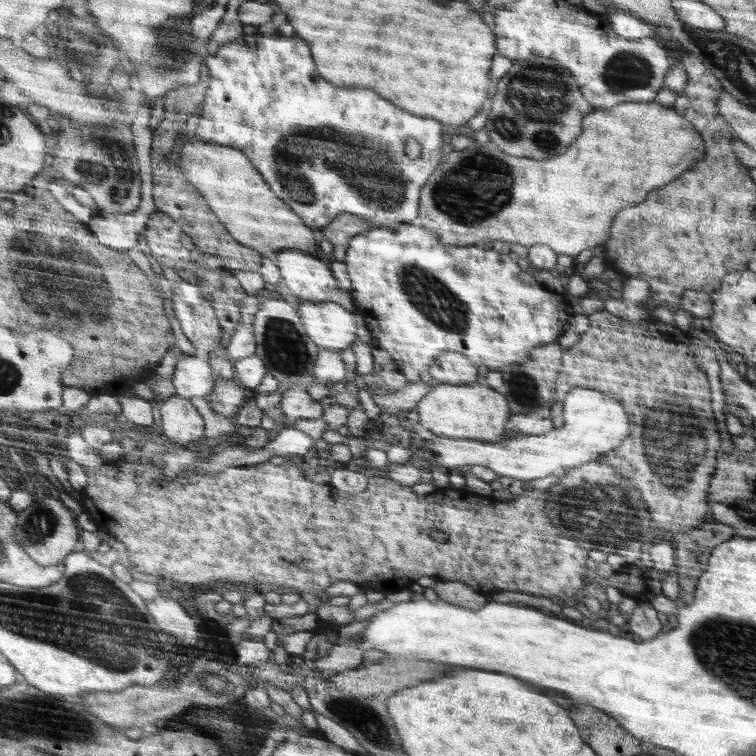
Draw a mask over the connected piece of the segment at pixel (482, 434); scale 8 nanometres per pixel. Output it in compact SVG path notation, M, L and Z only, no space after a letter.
M472 383L462 386L438 384L417 404L419 424L431 433L449 439L468 439L473 441L500 442L510 421L510 400L496 390Z

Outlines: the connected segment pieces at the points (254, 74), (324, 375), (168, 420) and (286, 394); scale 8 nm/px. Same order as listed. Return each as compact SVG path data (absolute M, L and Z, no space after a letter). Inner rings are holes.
M240 35L236 39L222 45L214 55L208 54L205 57L206 66L210 70L210 81L206 96L201 104L202 115L198 122L198 128L194 133L198 134L198 138L203 139L206 143L212 143L220 146L228 146L233 149L243 151L243 154L251 160L260 171L260 174L266 179L268 186L284 202L288 202L288 206L292 210L296 210L296 214L300 214L300 218L304 218L304 223L309 227L320 230L323 226L331 224L330 220L335 220L338 214L342 212L350 212L366 218L372 222L372 226L386 227L398 226L400 222L412 222L418 220L418 196L420 196L420 188L426 184L428 177L436 172L436 167L440 164L440 148L442 148L442 130L440 130L440 122L436 122L434 118L424 118L424 116L416 116L410 114L406 110L396 108L392 102L384 100L382 96L378 96L374 90L368 88L338 88L326 80L320 78L320 74L316 72L316 66L312 62L310 56L310 48L302 38L284 38L284 36L252 36ZM410 138L416 138L422 145L422 154L416 160L409 160L405 156L406 141Z
M321 349L316 360L313 376L320 386L340 388L346 378L346 366L339 351Z
M177 395L157 400L164 435L178 444L198 445L205 438L205 424L192 402Z
M299 385L284 389L280 398L280 410L284 412L288 424L300 418L320 419L326 406L327 402L312 400L307 390Z

